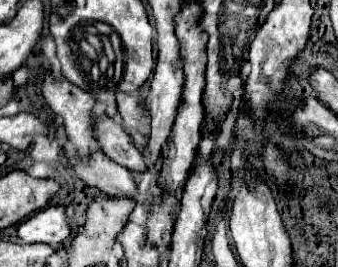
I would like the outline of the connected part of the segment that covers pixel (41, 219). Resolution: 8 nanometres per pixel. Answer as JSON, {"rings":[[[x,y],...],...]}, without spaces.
{"rings":[[[47,207],[31,215],[17,229],[17,235],[23,243],[47,243],[59,245],[71,233],[69,221],[65,219],[63,207]]]}

